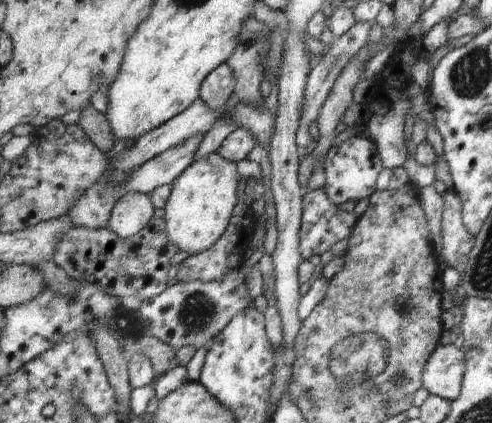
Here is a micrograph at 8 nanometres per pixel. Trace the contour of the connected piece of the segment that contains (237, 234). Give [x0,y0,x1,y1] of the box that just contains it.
[176,178,258,282]

